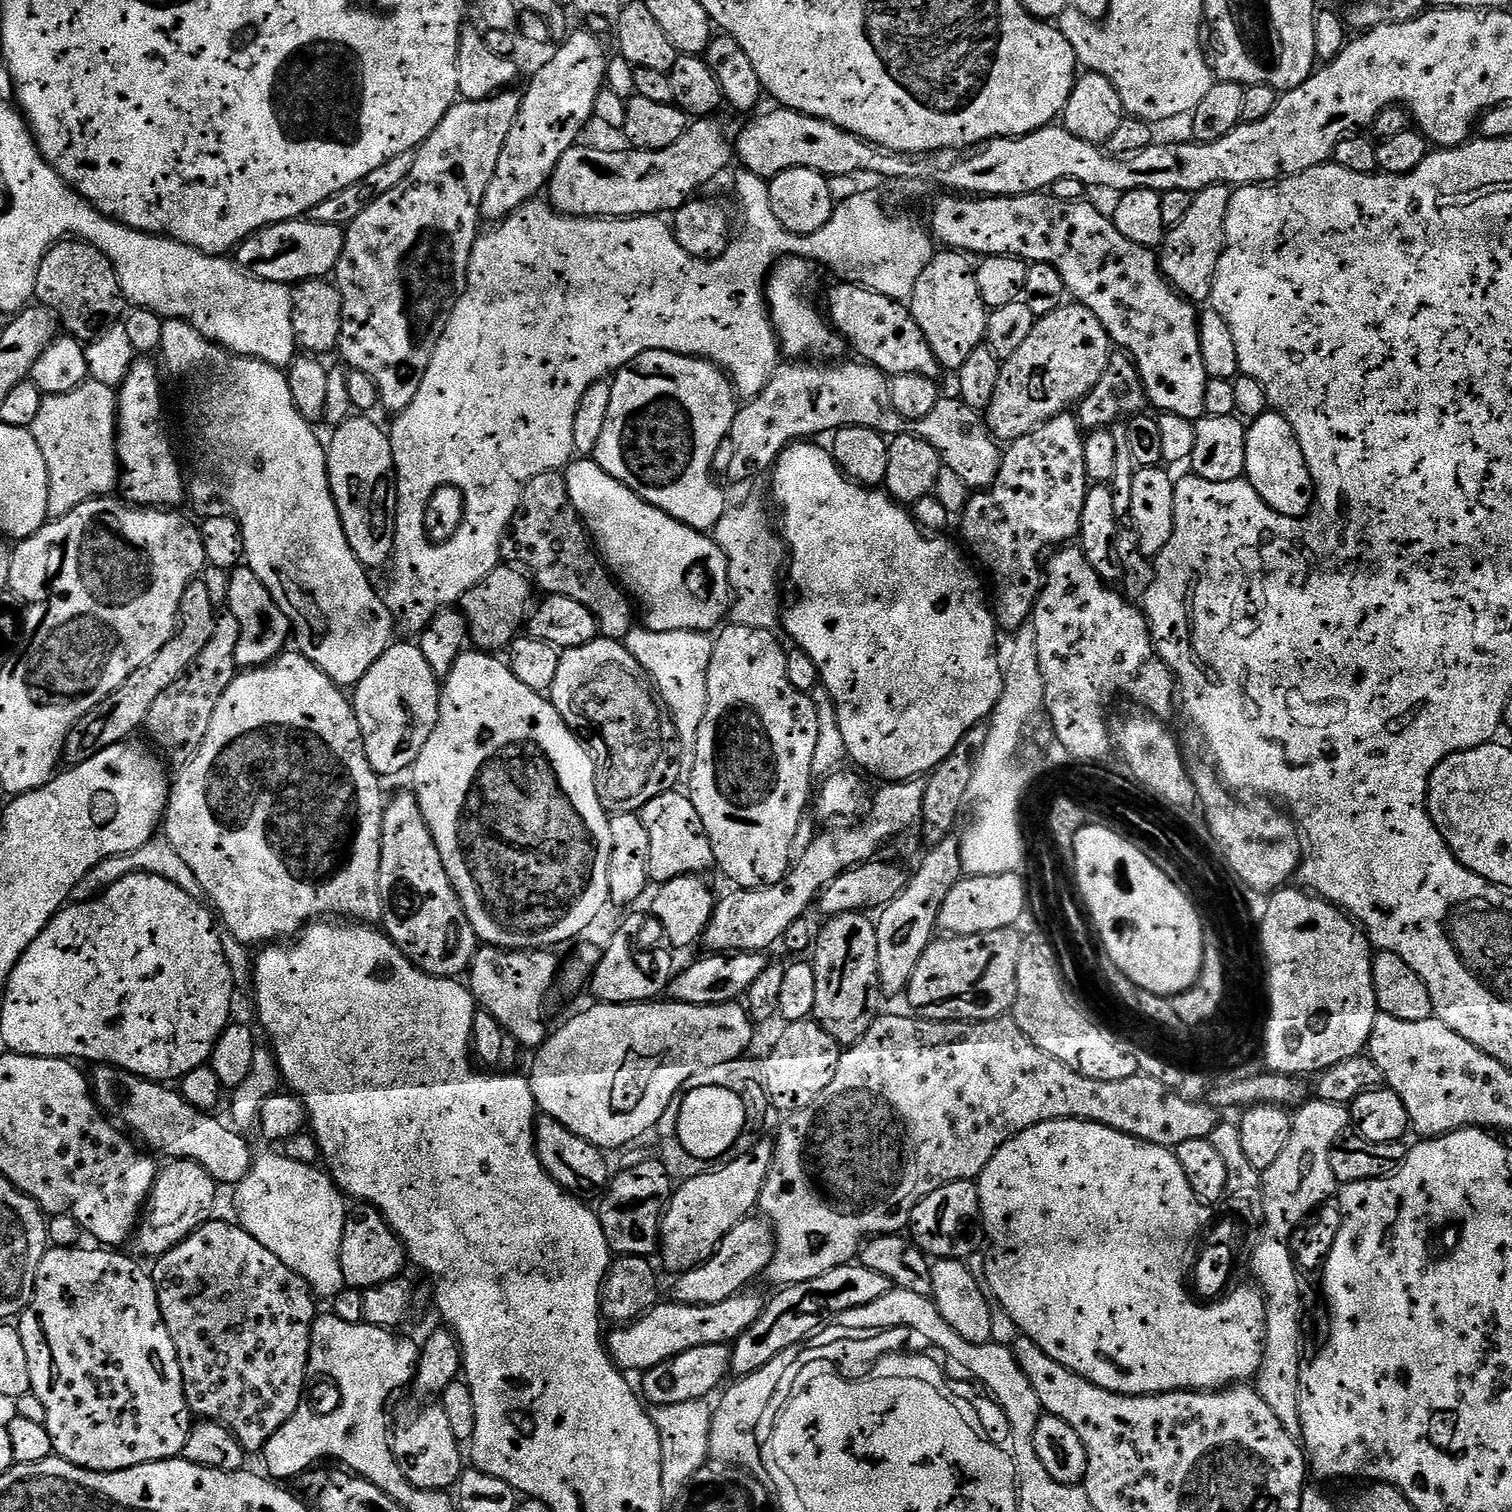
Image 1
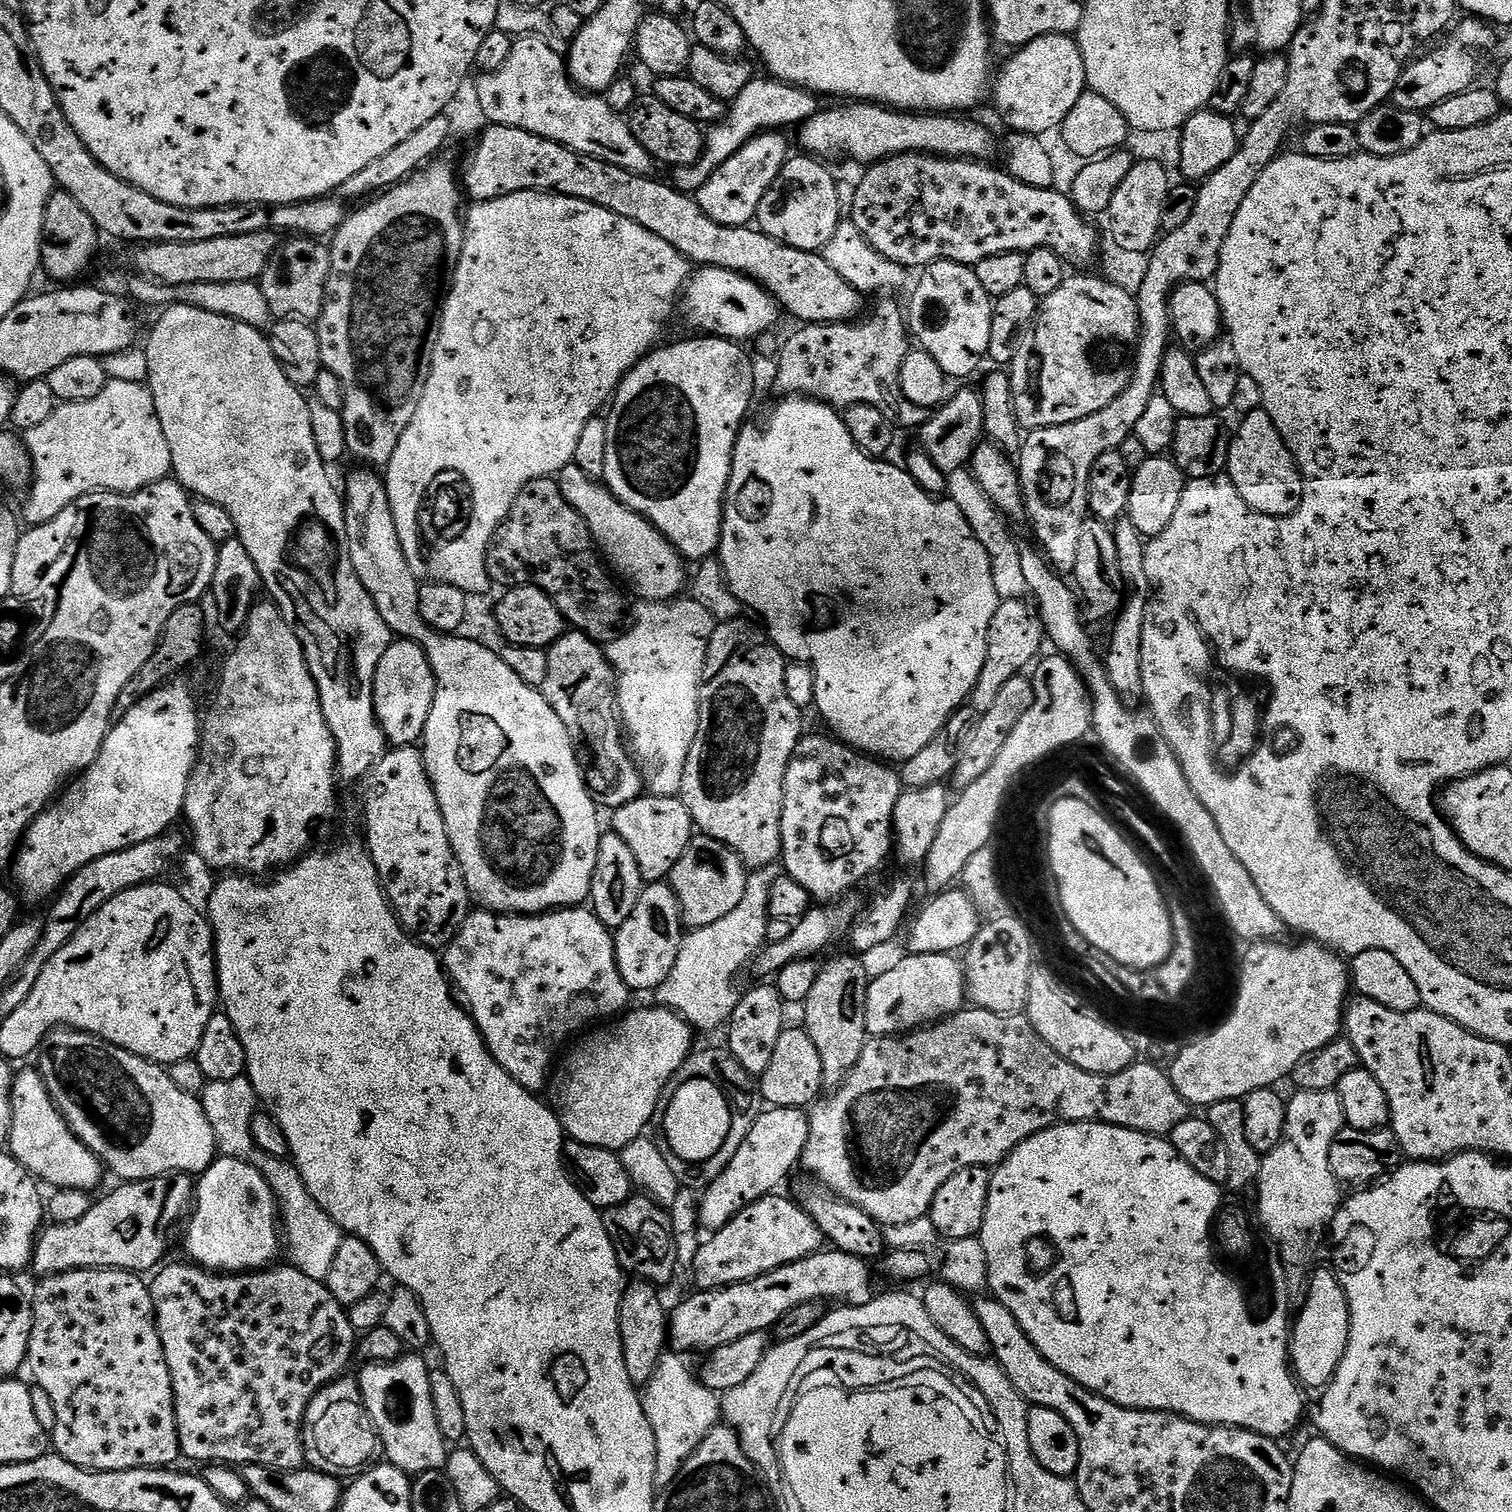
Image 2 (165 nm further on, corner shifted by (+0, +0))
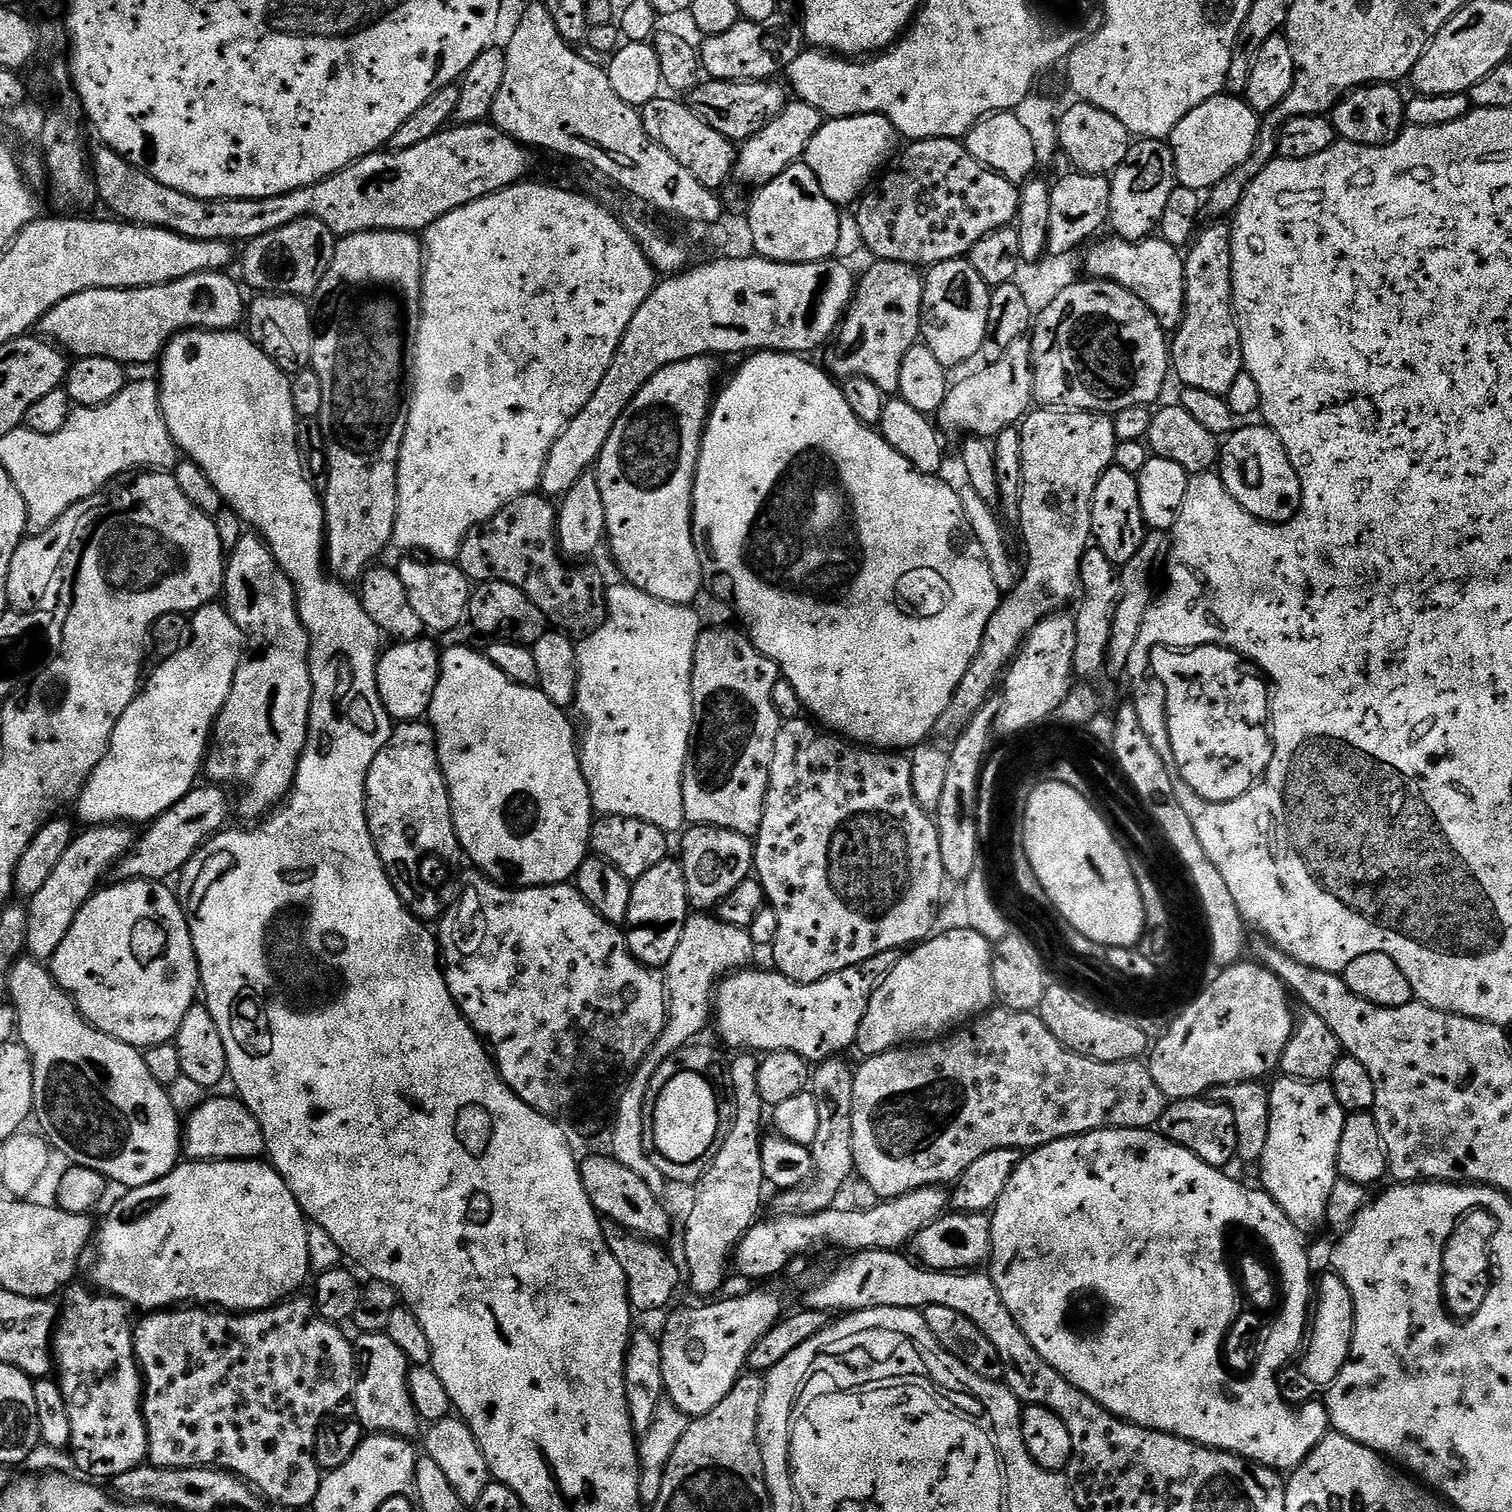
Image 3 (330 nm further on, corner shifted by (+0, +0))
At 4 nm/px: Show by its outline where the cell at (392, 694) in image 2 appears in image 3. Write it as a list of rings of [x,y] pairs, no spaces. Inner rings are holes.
[[[427,638],[405,640],[393,643],[393,648],[385,647],[376,661],[376,681],[378,694],[384,709],[396,722],[416,722],[427,717],[432,704],[436,683],[440,677],[441,649],[435,648]]]

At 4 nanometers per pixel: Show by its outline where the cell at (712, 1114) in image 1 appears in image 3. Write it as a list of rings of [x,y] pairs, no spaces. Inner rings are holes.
[[[682,1071],[671,1079],[654,1104],[650,1140],[656,1143],[655,1151],[674,1163],[694,1162],[711,1153],[722,1132],[716,1095],[711,1081],[698,1073]]]

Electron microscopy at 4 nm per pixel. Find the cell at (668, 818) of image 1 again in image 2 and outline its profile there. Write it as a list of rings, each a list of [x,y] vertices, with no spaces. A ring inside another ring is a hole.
[[[641,794],[636,800],[626,802],[626,806],[615,809],[611,816],[611,831],[616,832],[618,838],[622,838],[622,842],[626,842],[626,846],[630,846],[630,851],[634,854],[635,861],[638,862],[638,870],[646,882],[667,881],[671,877],[678,858],[682,858],[682,854],[686,854],[690,842],[694,839],[692,815],[690,810],[686,810],[684,801],[679,796]]]

